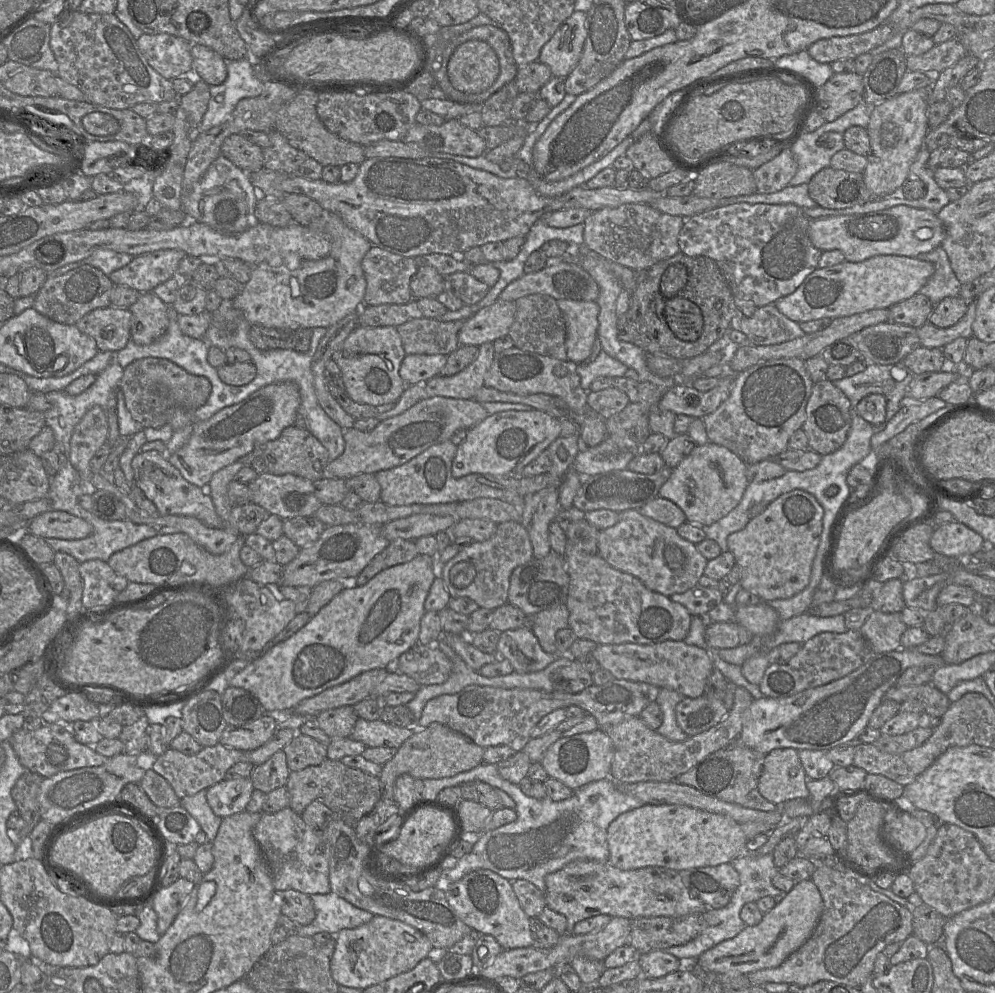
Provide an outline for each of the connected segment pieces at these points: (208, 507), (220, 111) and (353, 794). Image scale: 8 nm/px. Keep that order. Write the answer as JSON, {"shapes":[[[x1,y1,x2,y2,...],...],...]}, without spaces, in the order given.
{"shapes":[[[140,451,132,460,135,484,152,501,162,516,178,515,195,517,206,526,224,528,224,521,218,516,211,497,205,488,188,482,168,460,167,454,158,451]],[[251,56,227,61,226,80,220,85,210,85,210,101,198,131,206,132,226,122,241,99,259,96,263,90,264,82,254,74]],[[329,758,317,766,308,766,300,771,290,771,286,788,290,794,289,807,297,814,301,815,312,801,319,800,354,829,359,820,368,814,381,799,378,777]]]}

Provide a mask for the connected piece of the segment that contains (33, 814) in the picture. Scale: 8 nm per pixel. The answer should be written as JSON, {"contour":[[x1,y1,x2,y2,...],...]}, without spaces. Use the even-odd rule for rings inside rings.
{"contour":[[27,771,22,775,11,790,11,796,15,802,19,815,25,820,26,827,21,830,7,829,7,835,18,846,22,840,29,836,31,830,41,820,38,803,38,792,44,777,37,773]]}

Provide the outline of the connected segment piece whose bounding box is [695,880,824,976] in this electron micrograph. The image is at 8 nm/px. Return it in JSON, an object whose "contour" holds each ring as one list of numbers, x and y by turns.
{"contour":[[811,880,795,883,774,908,764,914,759,924,746,926,737,936,702,953,695,962,718,975,747,975,753,971,775,968,799,949,814,932,823,912,823,900]]}

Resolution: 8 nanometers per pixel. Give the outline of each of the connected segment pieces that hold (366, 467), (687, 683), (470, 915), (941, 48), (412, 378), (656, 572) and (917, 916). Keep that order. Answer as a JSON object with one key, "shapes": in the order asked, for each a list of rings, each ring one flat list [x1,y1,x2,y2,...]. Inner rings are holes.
{"shapes":[[[443,396,426,397,405,412,382,420,371,431,355,427,344,429,345,449,328,464,331,476,349,479,362,473,376,474,381,470,400,466,432,445,450,440,459,429,470,429,489,416,482,404,473,399,456,399]],[[667,640,667,641,663,641,663,642,655,643,655,644,635,644,635,643,602,644,602,645,598,645,591,654,598,661,600,666,608,670,616,679,623,679,623,680,629,680,629,681,635,681,635,682,644,682,644,683,655,685,659,688,668,688,683,694,687,698,701,697,704,693,705,685,707,683,707,679,709,675,712,673,712,670,715,670,713,667,711,657,706,650,699,648,697,646,687,645,686,643,684,643,684,641]],[[478,869,451,884,445,893,456,915,478,934,493,936,503,949,532,946,529,916,523,911,508,879,489,869]],[[953,38,941,44,935,44,924,54,907,56,907,70,935,75,968,54,964,45,957,38]],[[406,354,400,366,400,376,407,385,425,383,439,375,447,356,442,354]],[[628,509,619,513,619,519,613,526,600,531,598,537,598,554,613,568,638,578,646,588,660,593,666,597,671,597,674,594,684,593,698,585,699,579,704,575,704,570,708,561,697,550,695,544,680,537,676,529,642,515,637,509]],[[922,904,912,910,913,934,927,944,935,944,943,937,947,918,932,907]]]}

